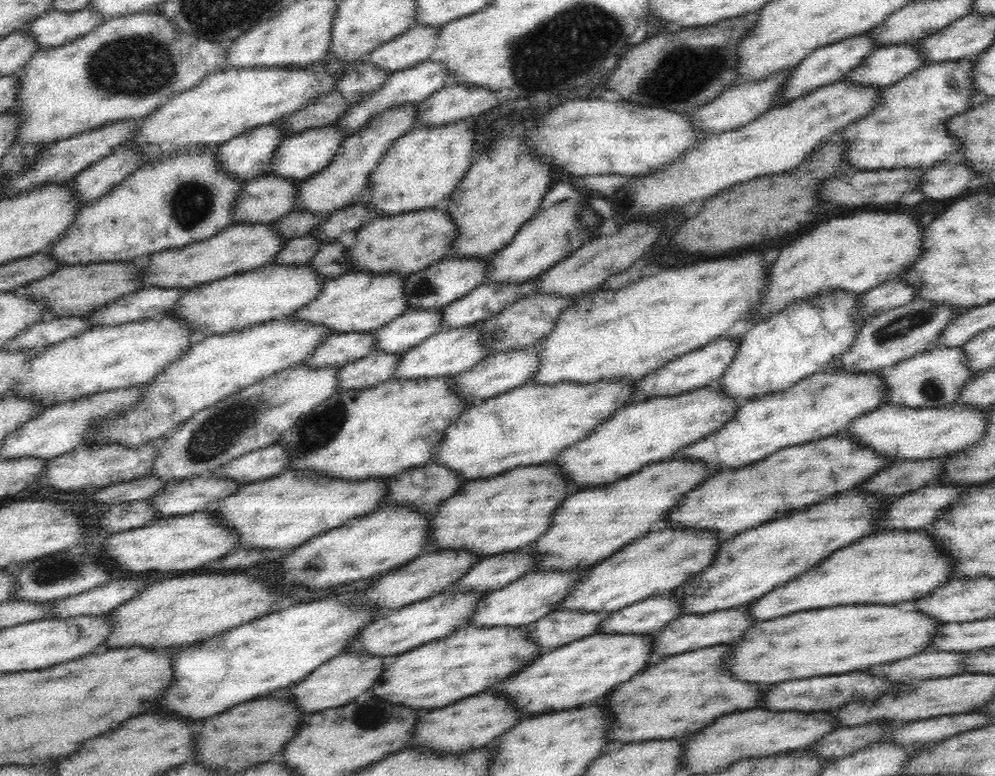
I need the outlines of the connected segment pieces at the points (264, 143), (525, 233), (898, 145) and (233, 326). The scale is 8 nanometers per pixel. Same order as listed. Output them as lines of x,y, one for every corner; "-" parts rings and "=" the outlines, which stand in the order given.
276,124
256,127
236,138
232,138
232,140
228,140
228,142
220,144
216,154
216,163
228,175
234,176
234,179
238,178
238,181
256,179
264,176
270,170
272,158
279,150
277,147
280,147
283,144
282,142
286,138
290,138
291,135
290,131
284,131
280,125
=
584,192
579,199
551,204
527,221
506,248
490,257
484,282
514,286
522,284
538,277
544,270
552,268
554,264
588,244
593,239
592,230
596,230
602,224
602,215
590,205
591,195
590,192
=
974,58
926,64
904,80
882,90
882,98
870,114
840,130
829,140
845,144
846,158
852,166
862,170
876,170
880,166
886,166
886,169
920,166
922,169
944,162
960,150
960,140
950,136
946,122
976,108
974,98
977,94
972,85
974,66
=
270,263
259,269
190,288
182,294
174,310
170,310
167,315
184,319
190,327
194,327
196,334
223,335
291,316
296,310
312,302
322,292
322,286
327,281
326,277
320,277
308,263
303,265

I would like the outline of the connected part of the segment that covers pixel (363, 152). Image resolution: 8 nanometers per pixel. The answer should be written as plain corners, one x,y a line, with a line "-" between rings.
416,103
403,104
376,115
355,135
348,136
342,142
343,146
339,154
322,172
318,172
300,183
300,200
295,202
292,210
310,211
328,216
358,202
366,194
370,176
392,147
392,142
416,128
413,126
414,121
416,121

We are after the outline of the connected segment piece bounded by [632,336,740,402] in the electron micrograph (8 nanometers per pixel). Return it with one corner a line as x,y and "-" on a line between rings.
720,337
701,349
678,357
677,360
666,364
666,366
651,374
643,376
642,380
638,380
637,394
632,397
632,402
648,400
654,397
682,396
686,392
711,386
714,382
720,381
726,370
731,368
738,352
738,346
740,346
740,342
736,342
736,337

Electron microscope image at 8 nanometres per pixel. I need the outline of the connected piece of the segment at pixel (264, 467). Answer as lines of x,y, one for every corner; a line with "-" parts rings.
275,443
236,458
236,460
220,466
215,472
245,485
279,475
288,469
290,462
292,459
290,459
288,447

